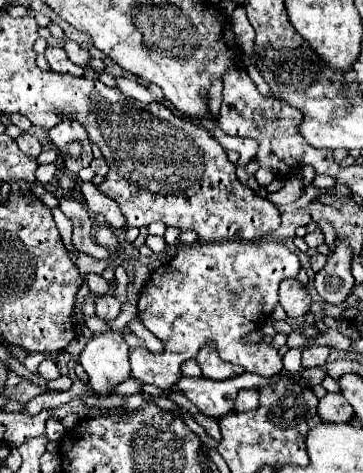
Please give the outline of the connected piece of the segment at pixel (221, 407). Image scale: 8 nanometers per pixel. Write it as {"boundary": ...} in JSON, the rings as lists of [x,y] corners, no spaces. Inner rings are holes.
{"boundary":[[[242,373],[240,377],[212,381],[206,377],[182,377],[176,387],[198,407],[200,413],[208,417],[222,417],[232,411],[236,393],[242,387],[262,387],[272,383],[274,379],[266,379],[252,373]]]}

